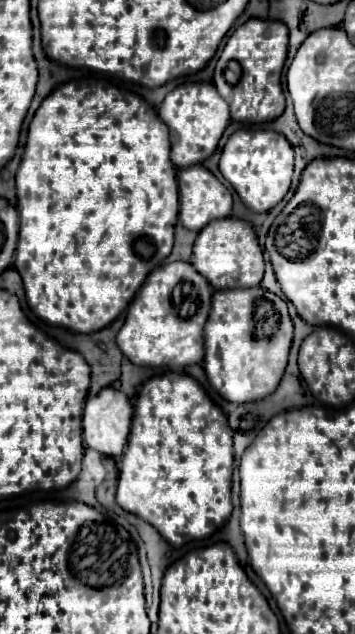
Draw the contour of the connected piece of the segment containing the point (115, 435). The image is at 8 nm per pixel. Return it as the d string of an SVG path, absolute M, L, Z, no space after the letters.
M103 388L97 396L89 398L87 406L85 406L85 414L83 414L85 446L101 452L105 456L119 458L123 454L125 444L127 444L127 436L129 436L129 428L131 428L131 414L133 414L133 406L121 390Z

